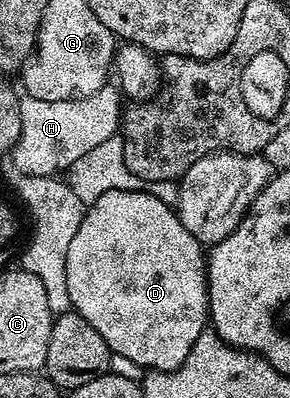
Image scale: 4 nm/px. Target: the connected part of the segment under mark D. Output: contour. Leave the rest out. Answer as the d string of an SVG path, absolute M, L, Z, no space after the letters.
M112 190L88 205L86 213L80 223L80 231L72 239L72 244L68 247L68 263L66 264L66 278L68 279L68 295L73 312L79 313L96 331L100 331L100 339L108 343L111 353L125 355L132 359L132 363L140 363L143 370L156 373L167 373L184 363L200 335L208 325L208 310L210 298L208 296L208 257L204 252L204 247L180 223L177 212L171 206L165 205L153 195L138 192L136 190Z

